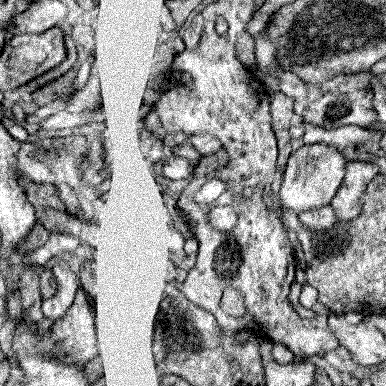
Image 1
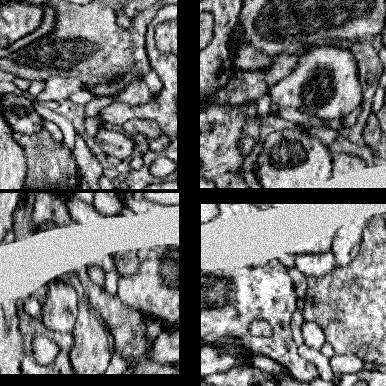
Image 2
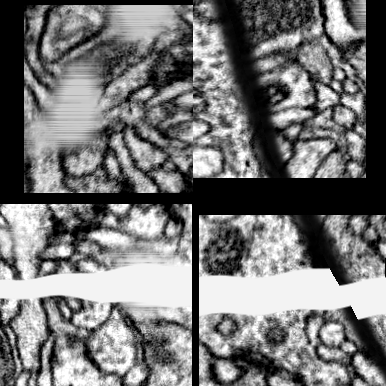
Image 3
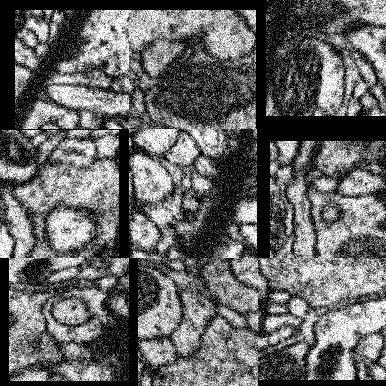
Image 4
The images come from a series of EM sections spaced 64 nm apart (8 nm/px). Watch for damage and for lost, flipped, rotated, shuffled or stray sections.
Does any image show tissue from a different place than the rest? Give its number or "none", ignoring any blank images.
none

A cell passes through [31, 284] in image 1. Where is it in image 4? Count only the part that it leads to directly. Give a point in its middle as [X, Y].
[357, 254]

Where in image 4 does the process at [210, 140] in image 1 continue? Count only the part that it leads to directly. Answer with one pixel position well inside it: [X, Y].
[188, 148]

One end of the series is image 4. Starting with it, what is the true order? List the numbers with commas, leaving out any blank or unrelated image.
4, 2, 3, 1

